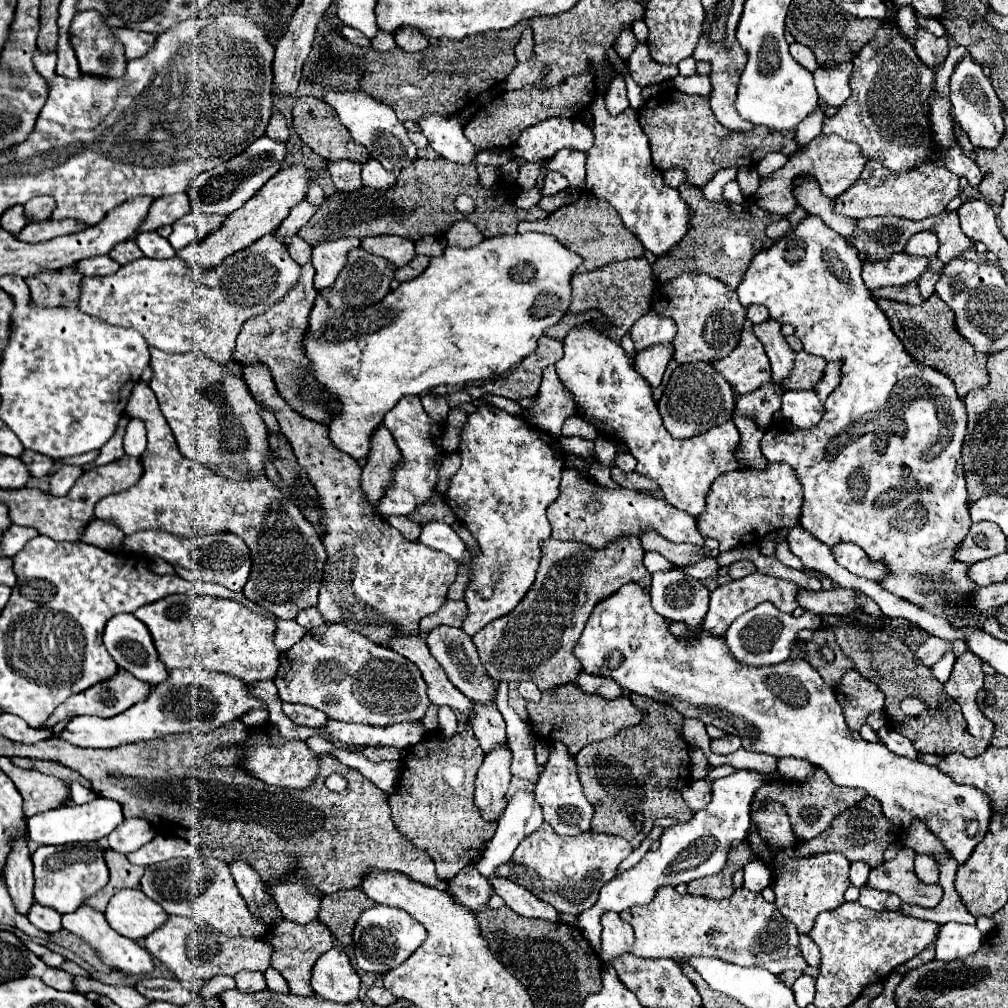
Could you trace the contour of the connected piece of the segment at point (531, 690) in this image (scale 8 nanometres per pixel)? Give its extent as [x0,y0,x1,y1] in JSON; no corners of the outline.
[518,682,540,702]

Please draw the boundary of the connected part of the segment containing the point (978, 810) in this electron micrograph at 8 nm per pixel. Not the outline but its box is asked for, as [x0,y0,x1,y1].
[574,572,990,864]

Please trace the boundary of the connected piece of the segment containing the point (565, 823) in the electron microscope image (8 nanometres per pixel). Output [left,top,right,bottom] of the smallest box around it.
[534,742,594,836]

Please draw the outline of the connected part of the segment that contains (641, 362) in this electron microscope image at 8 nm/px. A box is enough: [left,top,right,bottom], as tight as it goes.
[634,348,674,388]

